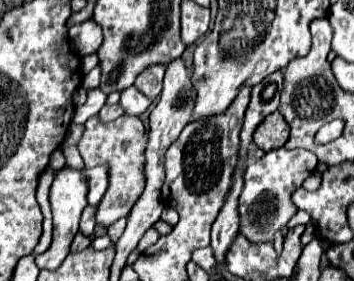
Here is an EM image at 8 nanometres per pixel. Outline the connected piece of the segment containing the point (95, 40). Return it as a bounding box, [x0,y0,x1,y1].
[69,19,103,57]

